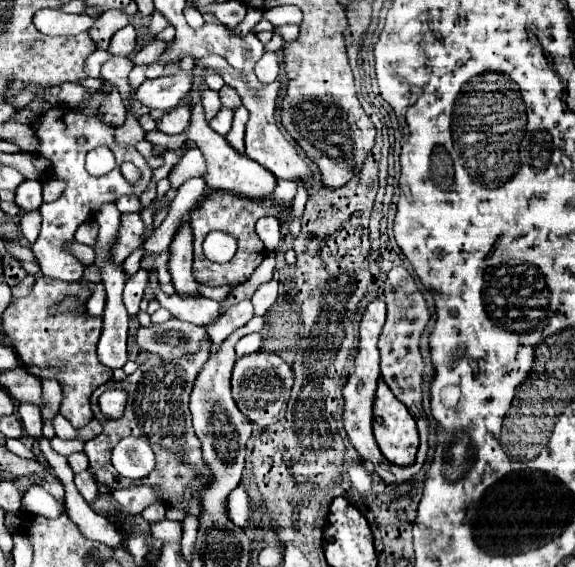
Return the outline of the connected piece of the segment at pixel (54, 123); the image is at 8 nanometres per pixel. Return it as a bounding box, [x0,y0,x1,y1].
[32,106,152,282]

